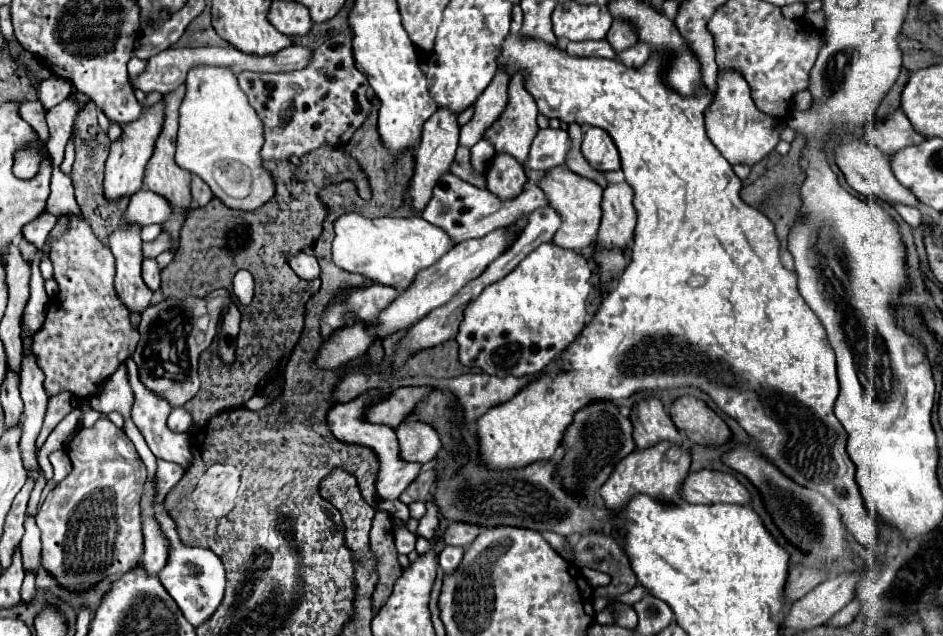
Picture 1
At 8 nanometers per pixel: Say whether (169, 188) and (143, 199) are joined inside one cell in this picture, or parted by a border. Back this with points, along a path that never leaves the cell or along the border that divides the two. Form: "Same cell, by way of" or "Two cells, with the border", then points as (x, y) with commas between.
Two cells, with the border (144, 188), (162, 195), (175, 208), (176, 214), (174, 214), (174, 217), (171, 217), (162, 226)

